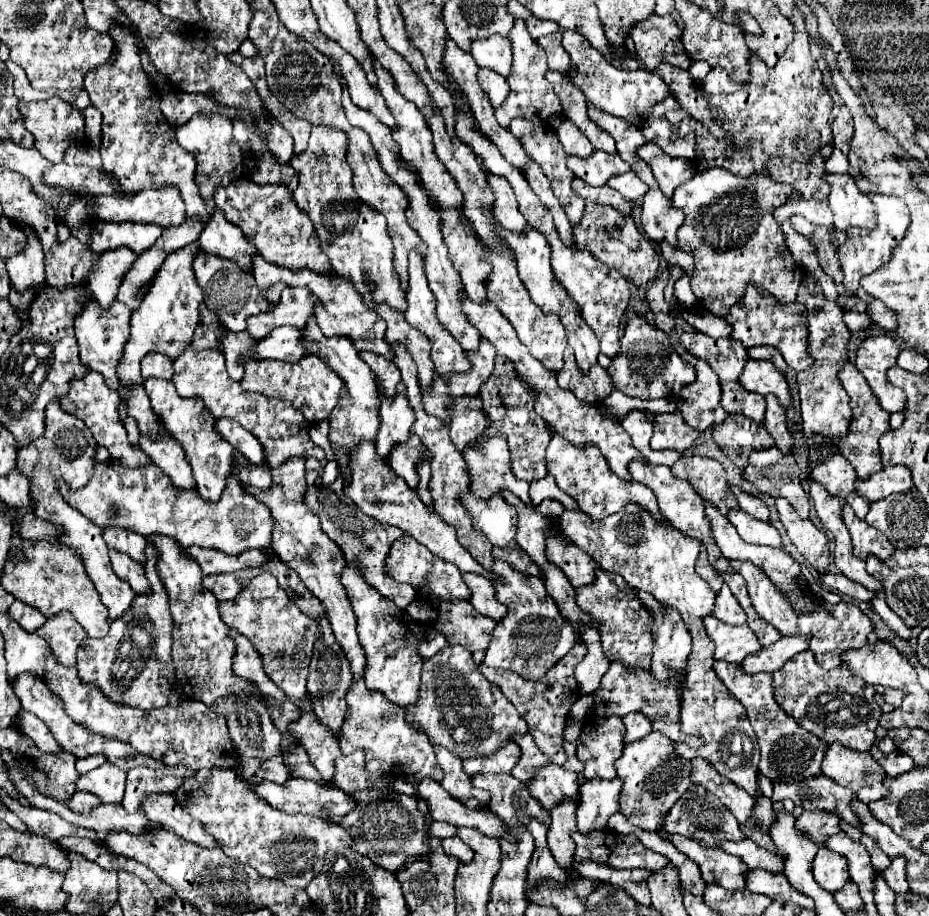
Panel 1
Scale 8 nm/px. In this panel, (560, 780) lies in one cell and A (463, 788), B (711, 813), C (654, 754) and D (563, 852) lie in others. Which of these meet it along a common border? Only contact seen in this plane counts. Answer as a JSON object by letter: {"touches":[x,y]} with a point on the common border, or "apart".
{"A":"apart","B":"apart","C":"apart","D":{"touches":[561,800]}}

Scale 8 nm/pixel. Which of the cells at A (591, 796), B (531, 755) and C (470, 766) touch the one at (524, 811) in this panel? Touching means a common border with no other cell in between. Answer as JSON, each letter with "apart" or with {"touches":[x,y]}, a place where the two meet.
{"A":"apart","B":{"touches":[517,779]},"C":{"touches":[490,773]}}

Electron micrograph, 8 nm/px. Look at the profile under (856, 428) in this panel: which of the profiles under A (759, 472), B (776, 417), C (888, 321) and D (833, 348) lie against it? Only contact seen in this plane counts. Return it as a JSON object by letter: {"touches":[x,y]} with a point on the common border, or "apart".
{"A":"apart","B":"apart","C":"apart","D":{"touches":[849,404]}}

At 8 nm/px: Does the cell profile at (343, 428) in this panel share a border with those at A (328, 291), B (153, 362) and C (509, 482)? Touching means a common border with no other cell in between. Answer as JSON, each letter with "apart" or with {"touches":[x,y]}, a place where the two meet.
{"A":{"touches":[334,335]},"B":"apart","C":"apart"}

